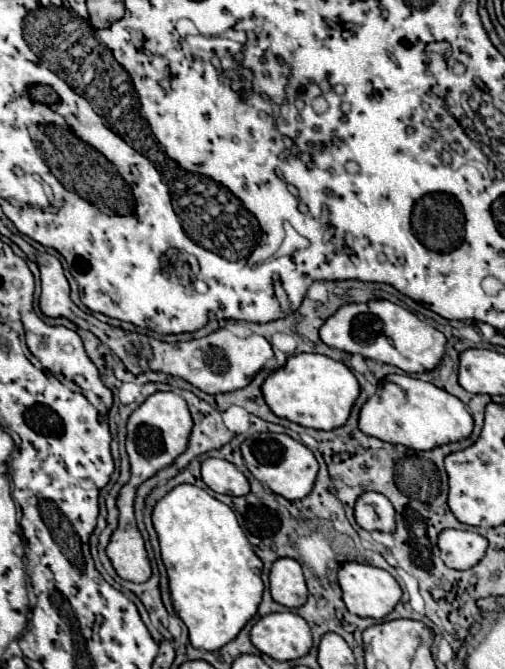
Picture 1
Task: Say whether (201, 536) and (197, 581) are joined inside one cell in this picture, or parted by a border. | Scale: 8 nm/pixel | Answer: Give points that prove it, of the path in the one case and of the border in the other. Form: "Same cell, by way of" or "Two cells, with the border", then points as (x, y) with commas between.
Same cell, by way of (200, 559)

